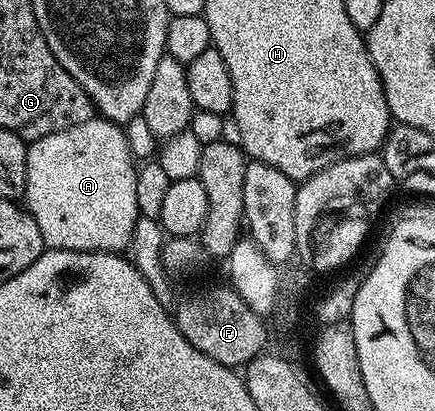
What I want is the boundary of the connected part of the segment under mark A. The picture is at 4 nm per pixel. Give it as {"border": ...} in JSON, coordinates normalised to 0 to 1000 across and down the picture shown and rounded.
{"border":[[[223,280],[214,285],[209,294],[179,299],[179,309],[161,309],[152,319],[133,319],[124,328],[106,328],[97,338],[76,343],[64,353],[64,384],[60,387],[60,465],[55,467],[53,487],[57,491],[64,489],[64,499],[60,496],[62,516],[71,518],[78,543],[87,543],[87,562],[97,562],[97,582],[110,606],[149,606],[152,611],[179,611],[182,616],[276,616],[278,611],[292,608],[294,594],[299,591],[299,572],[308,572],[308,552],[313,550],[313,535],[322,530],[322,516],[317,513],[317,482],[313,460],[308,457],[317,401],[315,394],[303,394],[303,363],[294,355],[294,333],[285,321],[287,316],[278,311],[278,307],[262,302],[257,294],[241,294],[237,285]]]}

